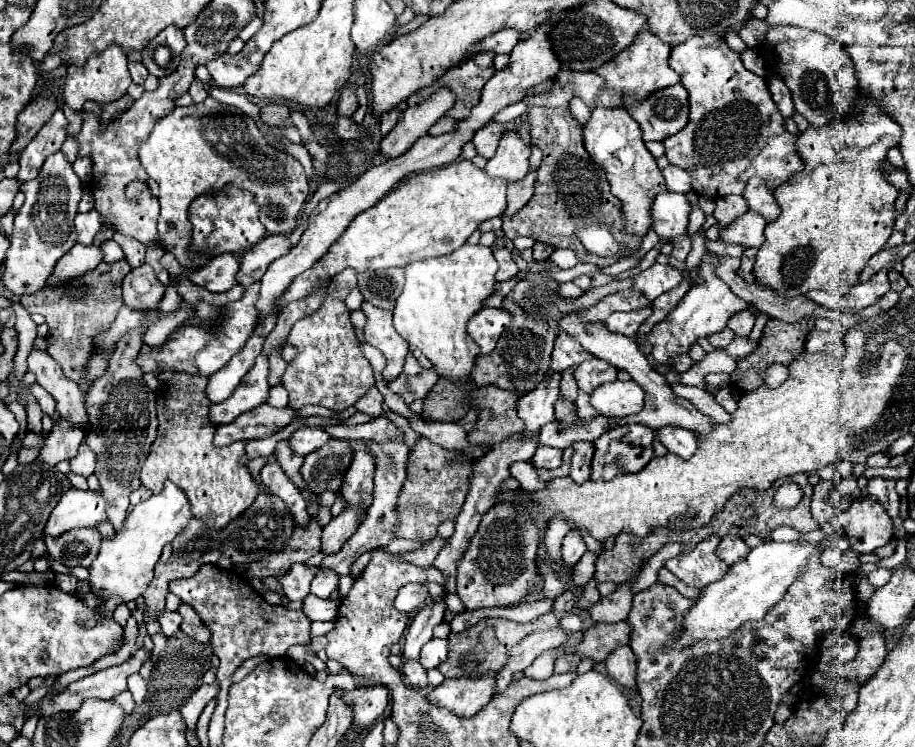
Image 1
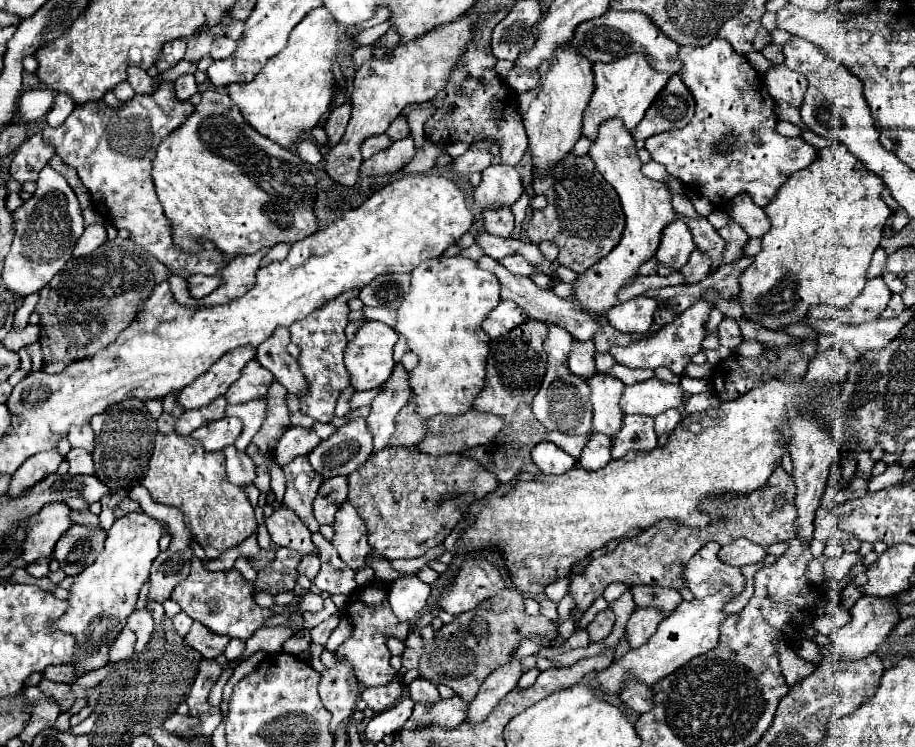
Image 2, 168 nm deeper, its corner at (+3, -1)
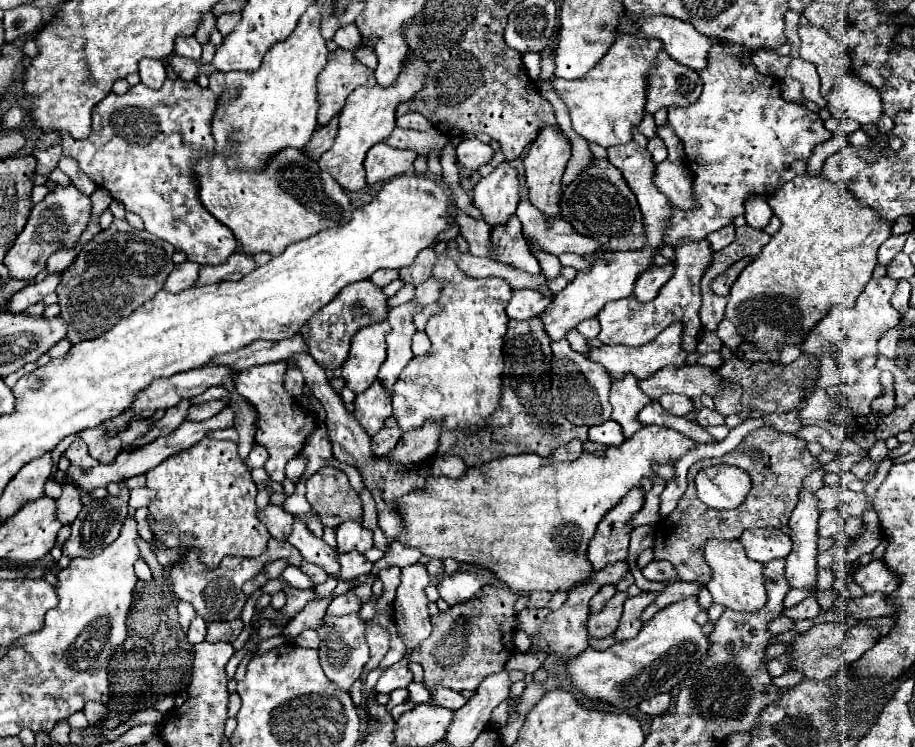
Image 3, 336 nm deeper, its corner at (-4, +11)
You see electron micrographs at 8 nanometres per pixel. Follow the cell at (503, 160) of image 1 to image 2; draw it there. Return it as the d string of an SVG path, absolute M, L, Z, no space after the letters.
M489 165L481 175L483 179L475 189L475 203L481 209L513 205L523 193L519 171L513 165Z

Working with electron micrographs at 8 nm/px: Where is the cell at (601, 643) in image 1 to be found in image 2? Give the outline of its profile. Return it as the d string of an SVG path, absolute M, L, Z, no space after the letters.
M635 609L625 627L625 639L631 649L637 649L647 643L647 639L655 633L657 625L663 621L663 613L653 609Z

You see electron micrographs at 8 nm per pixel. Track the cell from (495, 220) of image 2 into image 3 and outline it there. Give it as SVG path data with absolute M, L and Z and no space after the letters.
M516 215L506 225L494 227L490 233L490 241L492 241L490 245L492 255L496 255L498 261L510 263L532 275L540 273L540 263L536 261L536 257L530 253L528 245L524 243L522 225Z

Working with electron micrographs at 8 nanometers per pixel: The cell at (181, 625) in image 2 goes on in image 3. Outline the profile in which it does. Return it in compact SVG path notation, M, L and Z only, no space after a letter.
M196 617L196 619L192 621L190 629L188 629L188 641L196 645L196 643L204 641L204 637L206 637L206 621L200 619L200 617Z

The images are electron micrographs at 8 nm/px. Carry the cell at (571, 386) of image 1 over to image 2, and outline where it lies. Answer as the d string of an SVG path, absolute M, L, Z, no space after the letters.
M573 341L573 355L569 355L569 369L573 375L581 379L589 379L597 371L593 341L587 343Z

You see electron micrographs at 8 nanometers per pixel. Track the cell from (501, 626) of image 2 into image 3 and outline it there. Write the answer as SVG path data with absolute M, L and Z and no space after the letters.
M484 585L480 589L480 593L470 599L464 601L460 605L450 607L444 613L434 615L432 621L432 633L428 639L424 639L416 649L412 649L408 653L410 661L416 661L424 667L424 685L428 689L432 687L448 687L452 691L476 691L476 687L484 681L484 677L502 671L506 659L514 653L514 631L516 631L516 623L514 623L514 601L518 599L518 593L512 593L510 589L506 589L504 585Z

